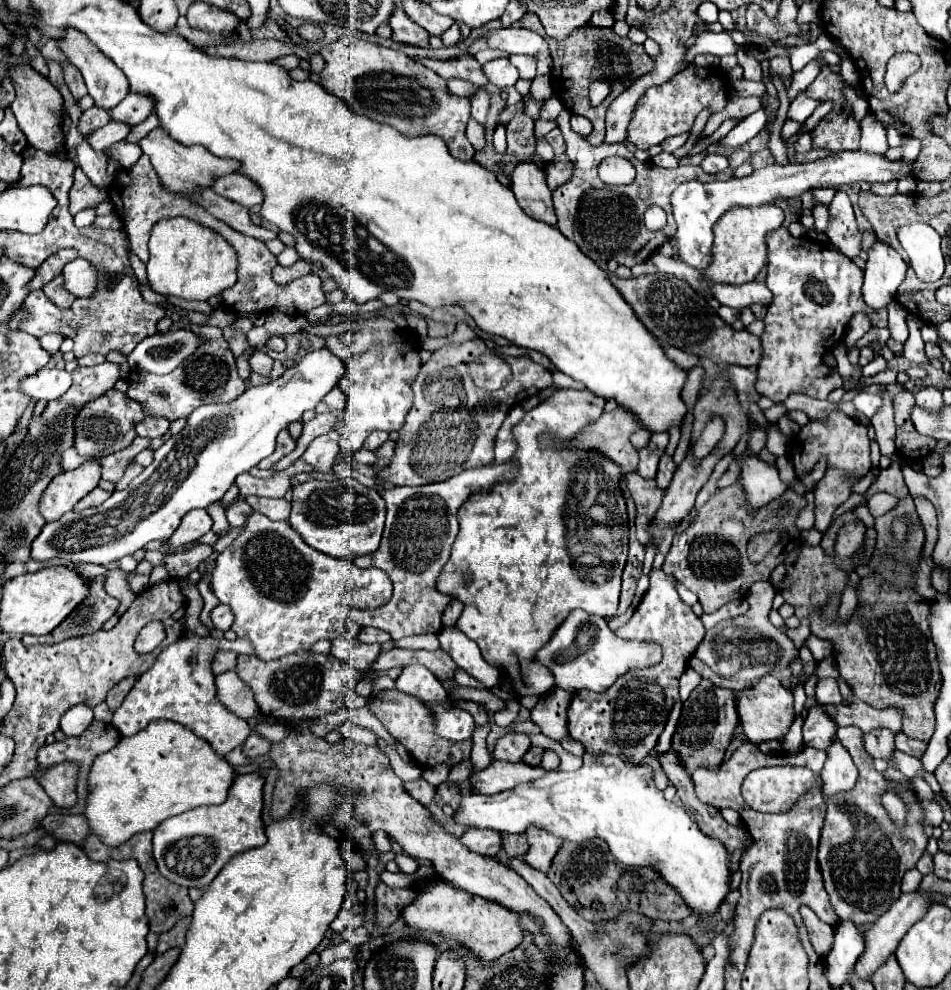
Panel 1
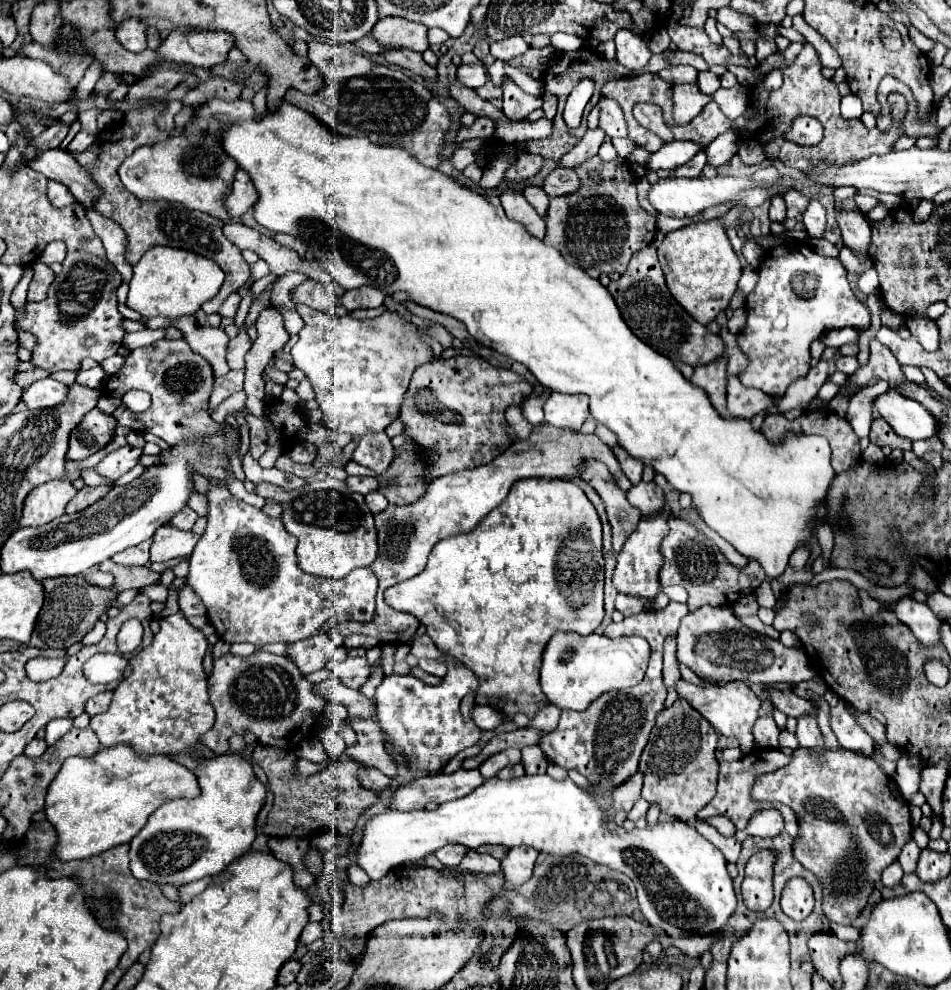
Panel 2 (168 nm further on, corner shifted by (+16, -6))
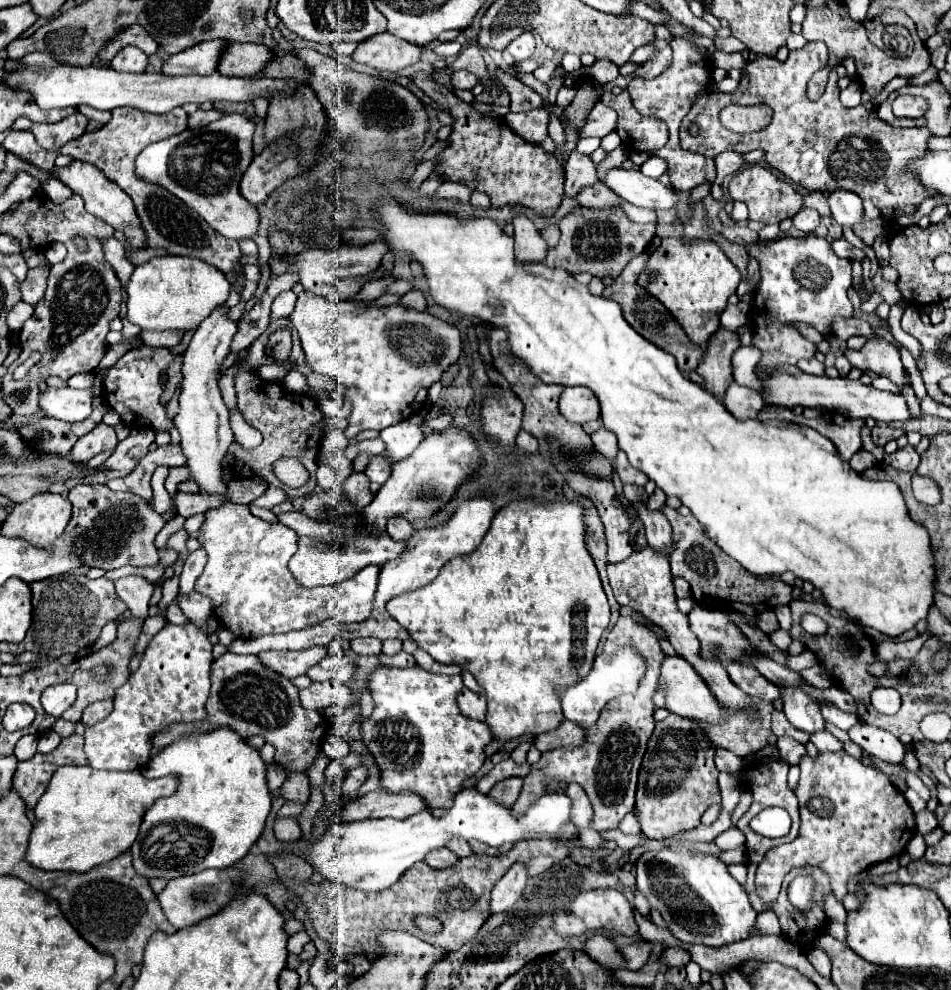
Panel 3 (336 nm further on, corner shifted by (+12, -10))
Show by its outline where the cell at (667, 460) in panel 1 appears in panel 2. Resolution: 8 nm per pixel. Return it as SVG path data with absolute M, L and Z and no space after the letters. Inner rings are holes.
M640 482L632 486L626 492L626 498L632 506L636 506L642 512L642 516L652 516L668 508L664 492L654 482Z

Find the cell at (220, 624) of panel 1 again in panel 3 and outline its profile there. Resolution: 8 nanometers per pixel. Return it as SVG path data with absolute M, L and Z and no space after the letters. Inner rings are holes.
M202 548L188 554L184 562L184 570L180 574L180 594L182 596L190 596L194 592L194 584L200 578L200 572L204 572L204 564L206 564L206 552Z

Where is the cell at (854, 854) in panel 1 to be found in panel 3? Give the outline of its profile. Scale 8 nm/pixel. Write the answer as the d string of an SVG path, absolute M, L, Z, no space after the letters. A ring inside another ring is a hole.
M818 752L816 758L802 756L800 760L800 780L794 788L794 794L800 802L800 818L802 818L802 830L798 838L790 844L770 848L764 856L764 860L758 866L756 872L756 894L760 896L762 902L770 904L778 898L780 884L784 876L796 868L796 866L820 866L828 876L832 884L832 892L838 902L844 900L848 894L848 880L854 878L856 874L868 870L874 864L886 862L894 856L900 856L906 850L908 840L916 834L916 822L914 822L914 812L910 810L904 794L894 788L894 784L876 768L866 768L860 760L848 756L846 752Z

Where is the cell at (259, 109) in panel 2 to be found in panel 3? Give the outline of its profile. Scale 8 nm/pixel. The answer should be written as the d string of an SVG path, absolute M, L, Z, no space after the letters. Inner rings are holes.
M228 114L200 130L188 128L182 134L154 142L136 158L136 176L178 196L222 236L234 240L252 238L258 230L258 212L240 196L238 184L254 158L252 136L256 124L246 114Z

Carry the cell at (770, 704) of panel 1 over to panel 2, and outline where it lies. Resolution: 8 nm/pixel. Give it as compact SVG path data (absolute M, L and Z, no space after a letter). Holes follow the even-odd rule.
M686 680L676 682L676 692L680 698L688 700L692 708L696 708L712 726L724 736L736 738L740 742L740 750L746 754L754 748L754 736L752 736L752 726L758 720L758 708L760 708L760 698L744 684L744 682L726 682L726 684L692 684Z

